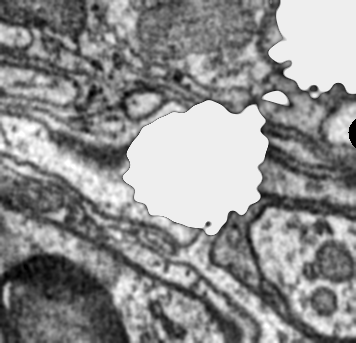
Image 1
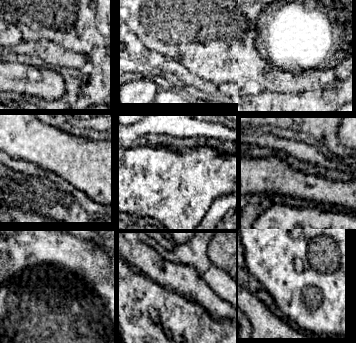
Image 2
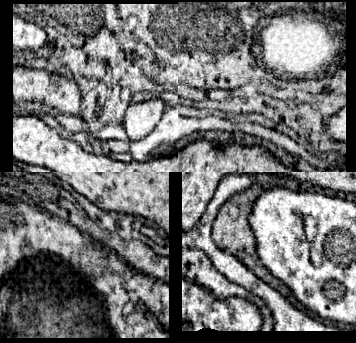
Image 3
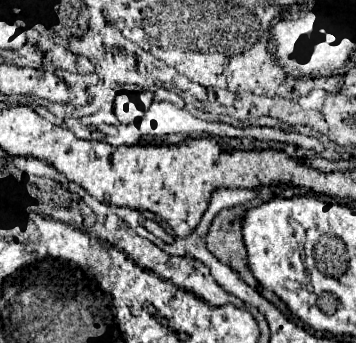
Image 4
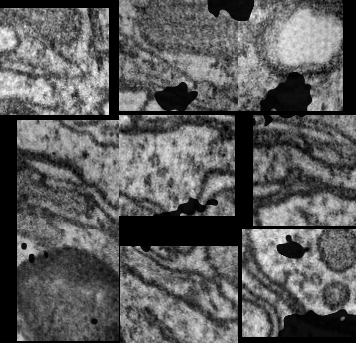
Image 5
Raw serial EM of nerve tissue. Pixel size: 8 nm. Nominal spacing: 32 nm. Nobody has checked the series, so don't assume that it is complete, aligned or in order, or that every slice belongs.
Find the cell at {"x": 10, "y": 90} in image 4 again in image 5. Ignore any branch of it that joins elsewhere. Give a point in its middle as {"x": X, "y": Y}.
{"x": 2, "y": 85}

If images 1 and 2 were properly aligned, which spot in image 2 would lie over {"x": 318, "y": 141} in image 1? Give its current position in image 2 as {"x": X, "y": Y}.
{"x": 326, "y": 147}

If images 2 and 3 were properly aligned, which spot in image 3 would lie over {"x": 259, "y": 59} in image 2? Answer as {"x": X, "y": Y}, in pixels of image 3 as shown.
{"x": 252, "y": 64}

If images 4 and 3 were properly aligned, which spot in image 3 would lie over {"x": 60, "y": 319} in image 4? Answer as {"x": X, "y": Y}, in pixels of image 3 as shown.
{"x": 56, "y": 323}

